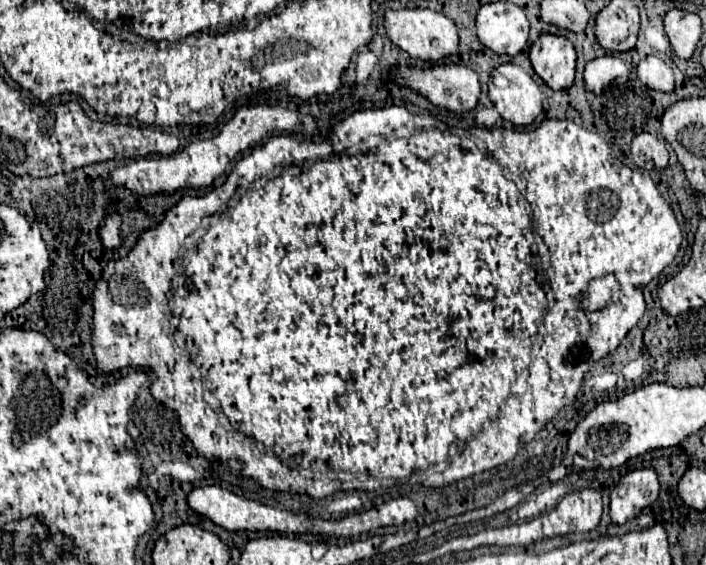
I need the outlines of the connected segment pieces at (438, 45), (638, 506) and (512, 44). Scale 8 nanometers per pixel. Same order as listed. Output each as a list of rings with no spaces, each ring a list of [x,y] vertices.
[[[410,8],[410,10],[386,10],[384,28],[388,38],[406,50],[412,58],[420,58],[424,62],[436,62],[444,56],[458,52],[458,28],[456,24],[440,12],[428,8]]]
[[[652,468],[628,472],[612,490],[610,518],[614,524],[624,524],[640,514],[658,498],[658,476]]]
[[[512,2],[484,4],[476,14],[476,32],[480,42],[496,54],[516,56],[528,44],[528,18]]]

